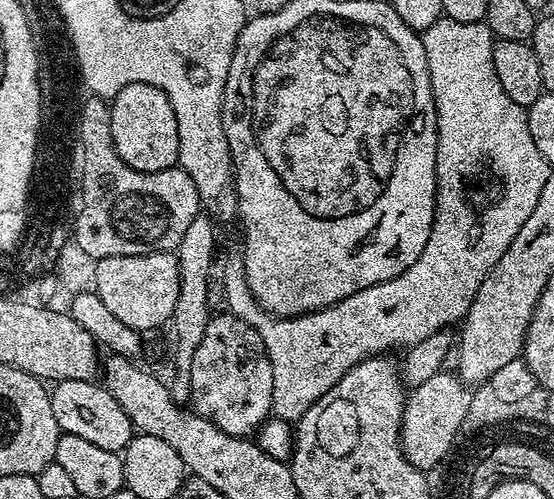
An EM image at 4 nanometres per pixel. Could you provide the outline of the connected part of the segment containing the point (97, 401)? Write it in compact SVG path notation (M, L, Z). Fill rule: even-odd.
M61 379L51 388L52 408L54 409L54 421L58 421L61 432L65 435L77 435L85 441L90 441L101 449L123 452L134 434L134 428L130 417L126 415L126 409L118 405L118 401L108 388L99 382L90 379Z

